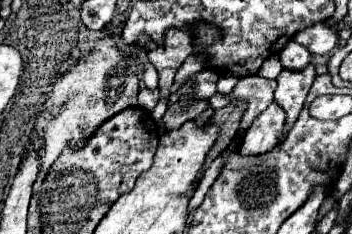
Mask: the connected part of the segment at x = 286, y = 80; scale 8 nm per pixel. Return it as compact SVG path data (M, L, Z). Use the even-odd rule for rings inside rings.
M308 65L308 69L304 69L304 73L288 73L284 69L278 75L278 87L276 87L276 93L274 93L274 101L286 111L286 125L284 125L284 131L280 135L280 141L286 139L288 131L296 123L296 119L302 111L304 99L310 91L314 79L316 79L314 65Z

